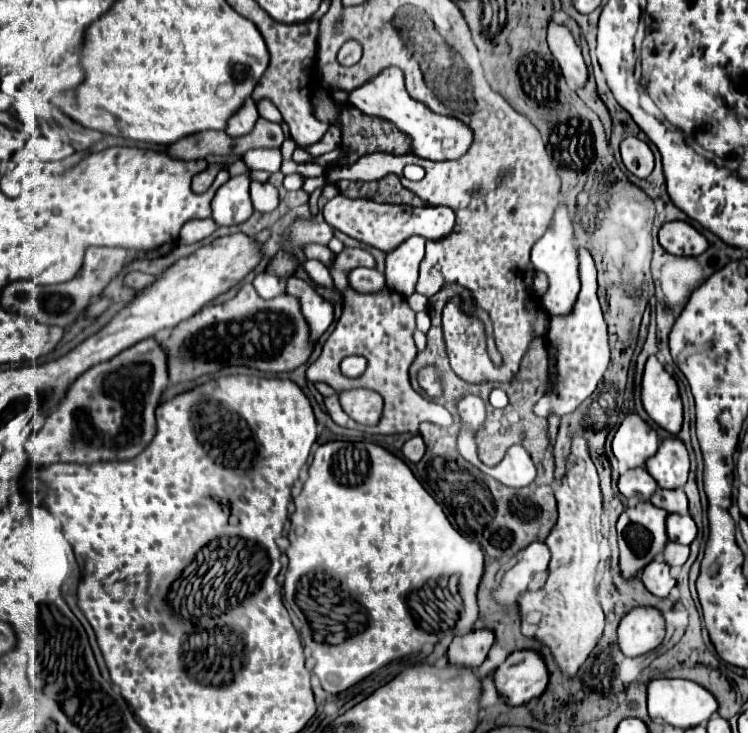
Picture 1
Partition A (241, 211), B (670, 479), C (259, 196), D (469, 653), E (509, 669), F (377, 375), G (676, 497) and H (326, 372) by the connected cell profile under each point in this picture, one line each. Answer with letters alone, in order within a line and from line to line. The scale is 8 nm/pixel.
A
B
C
D
E
F H
G

